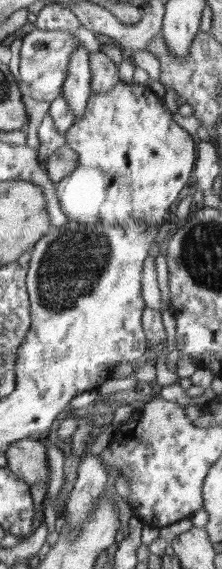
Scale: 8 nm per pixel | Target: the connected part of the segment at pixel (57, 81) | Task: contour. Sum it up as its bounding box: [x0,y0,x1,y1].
[19,29,83,103]

